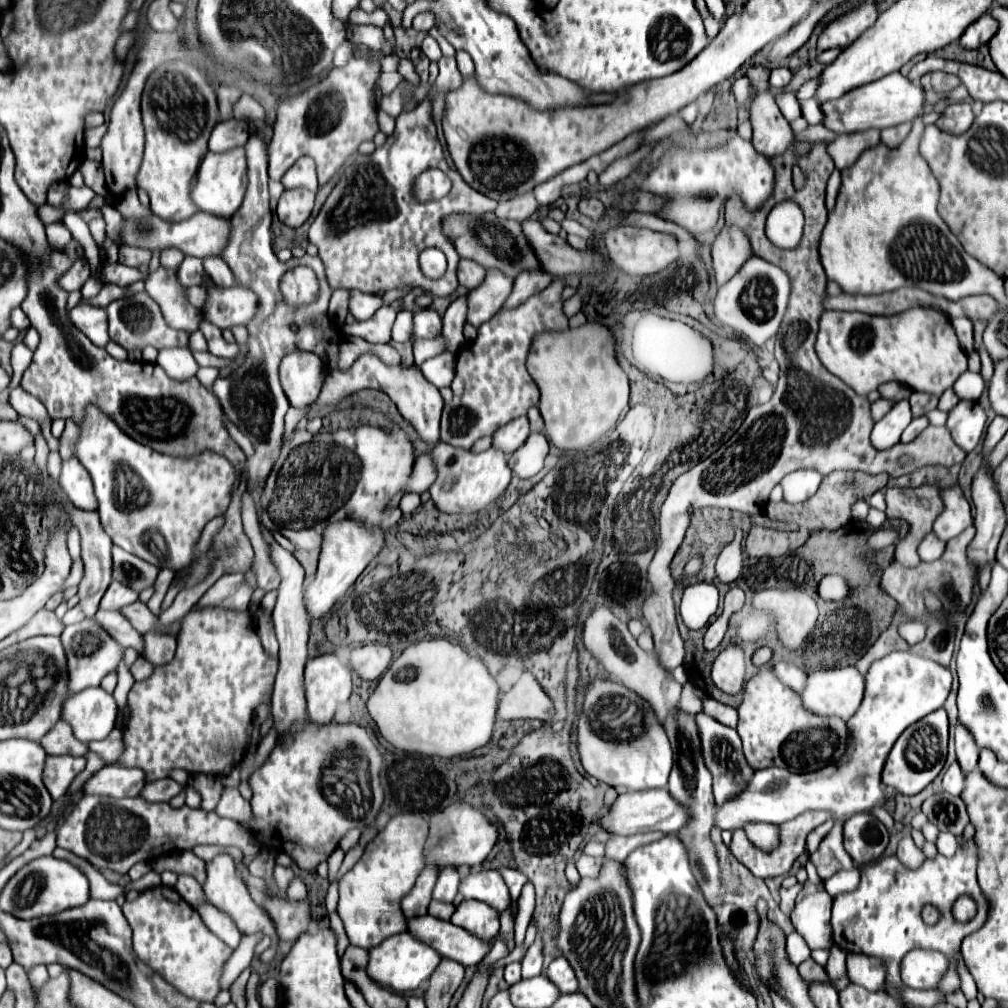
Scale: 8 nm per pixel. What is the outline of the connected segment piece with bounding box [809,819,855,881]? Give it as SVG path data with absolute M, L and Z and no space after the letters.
M839 819L835 823L835 827L827 833L827 837L823 837L823 841L819 843L819 849L809 855L809 859L813 861L817 873L823 881L833 877L837 871L855 867L853 859L843 849L843 823L845 823L845 819Z

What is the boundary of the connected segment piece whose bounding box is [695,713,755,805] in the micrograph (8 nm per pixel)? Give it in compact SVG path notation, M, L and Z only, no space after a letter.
M699 713L695 717L695 721L697 721L697 731L699 731L703 761L705 761L707 769L711 771L713 795L715 795L715 803L719 805L719 803L725 803L727 799L731 799L731 795L739 795L739 791L743 791L743 787L747 787L747 779L751 779L755 769L747 767L747 759L743 755L737 729L727 727L705 713Z

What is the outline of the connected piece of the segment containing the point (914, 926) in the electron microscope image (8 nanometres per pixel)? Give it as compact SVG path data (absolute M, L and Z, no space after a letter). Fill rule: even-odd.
M959 839L957 853L949 859L937 855L935 859L927 859L919 869L905 867L897 857L883 857L875 865L869 865L861 871L861 883L855 891L837 895L833 899L833 943L839 945L847 953L863 953L871 957L881 957L887 963L887 983L889 995L901 997L895 989L901 985L899 979L899 963L911 949L933 949L941 951L949 957L951 967L943 977L939 989L955 991L959 989L959 977L953 967L953 955L959 951L961 939L973 931L977 931L987 919L987 899L983 897L977 883L977 847L973 839L961 847L963 839ZM969 895L977 903L975 919L967 923L959 923L953 917L953 903L961 897ZM925 903L937 905L941 909L941 919L937 925L925 925L919 911Z

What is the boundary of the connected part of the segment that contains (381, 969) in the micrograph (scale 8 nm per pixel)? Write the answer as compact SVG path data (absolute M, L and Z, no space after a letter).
M405 931L399 935L391 935L391 939L383 939L383 943L379 943L379 947L371 947L369 961L367 961L367 975L371 981L375 981L395 993L415 991L419 985L423 985L431 977L431 973L435 971L439 961L441 961L441 957L437 951L433 951L429 945L417 941L415 937L411 937Z

